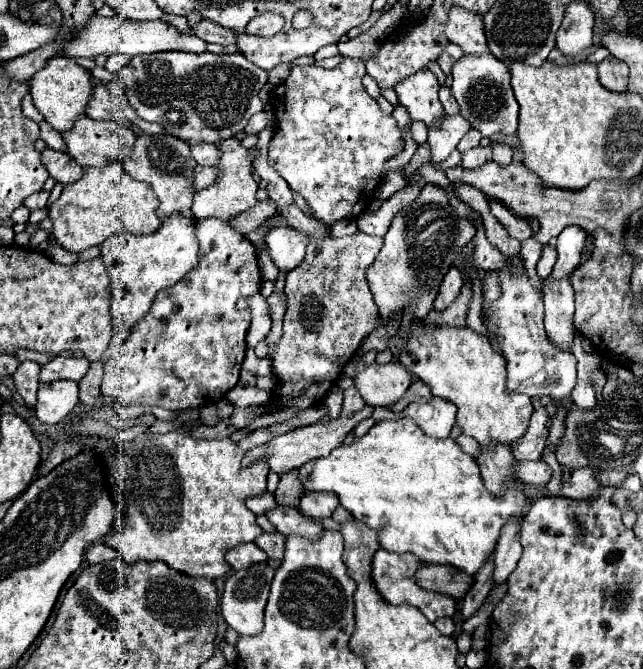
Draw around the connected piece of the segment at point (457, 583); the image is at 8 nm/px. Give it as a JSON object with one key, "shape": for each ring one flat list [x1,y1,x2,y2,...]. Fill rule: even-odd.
{"shape":[[442,564,418,568,414,580,424,590,434,590,440,594,448,594,452,598,464,598,464,594,474,582,474,578,464,574,462,570,454,566,442,566]]}

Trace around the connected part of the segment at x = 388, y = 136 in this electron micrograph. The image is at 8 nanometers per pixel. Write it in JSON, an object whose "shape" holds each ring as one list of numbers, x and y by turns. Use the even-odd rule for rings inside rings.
{"shape":[[346,58,346,60,344,60,338,68,334,68,334,70,324,70,324,68,318,68,318,66,294,66,292,72,290,72,290,76,288,76,282,84,278,84,278,86,272,90,272,94,270,94,270,106,272,106,272,112,274,112,274,116,276,116,276,130,274,130,274,136,272,136,270,144,268,144,268,160,270,160,272,168,276,168,276,172,280,172,280,176,288,182,288,186,290,186,294,192,298,192,298,194,308,202,310,210,312,210,312,212,316,214,316,218,322,220,324,224,332,224,332,222,342,220,342,218,352,220,352,218,360,216,360,214,370,206,370,202,374,200,376,188,380,186,382,178,388,174,386,162,388,162,390,158,396,158,396,156,402,154,402,150,404,150,404,142,402,142,402,136,400,136,400,128,398,128,394,116,392,116,392,114,384,114,384,112,378,108,376,100,374,100,374,98,366,92,366,88,362,86,362,76,364,76,364,74,366,74,364,62,358,60,358,58]]}

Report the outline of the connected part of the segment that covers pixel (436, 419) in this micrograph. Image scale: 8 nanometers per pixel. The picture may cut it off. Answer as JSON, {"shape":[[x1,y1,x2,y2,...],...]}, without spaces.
{"shape":[[440,398,416,400,404,408,404,416,412,418,428,436,448,438,456,422,456,406]]}

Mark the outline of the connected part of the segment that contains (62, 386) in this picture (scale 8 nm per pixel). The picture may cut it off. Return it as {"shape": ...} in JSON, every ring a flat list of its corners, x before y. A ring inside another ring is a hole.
{"shape":[[70,380,40,382,38,402,34,406,36,418,44,424,58,424,78,404,78,384]]}

